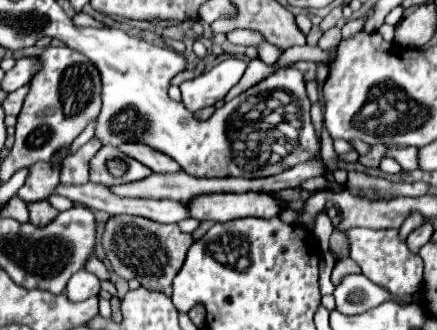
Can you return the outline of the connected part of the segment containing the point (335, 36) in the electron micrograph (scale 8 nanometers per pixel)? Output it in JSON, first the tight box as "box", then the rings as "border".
{"box":[318,26,342,68],"border":[[[334,26],[334,28],[330,28],[328,32],[324,32],[324,34],[322,34],[322,38],[320,38],[320,42],[318,42],[318,46],[320,46],[322,50],[332,52],[330,60],[324,60],[324,64],[326,64],[328,68],[332,66],[332,62],[334,62],[334,58],[336,58],[336,46],[340,44],[340,40],[342,40],[340,28],[338,28],[338,26]]]}

